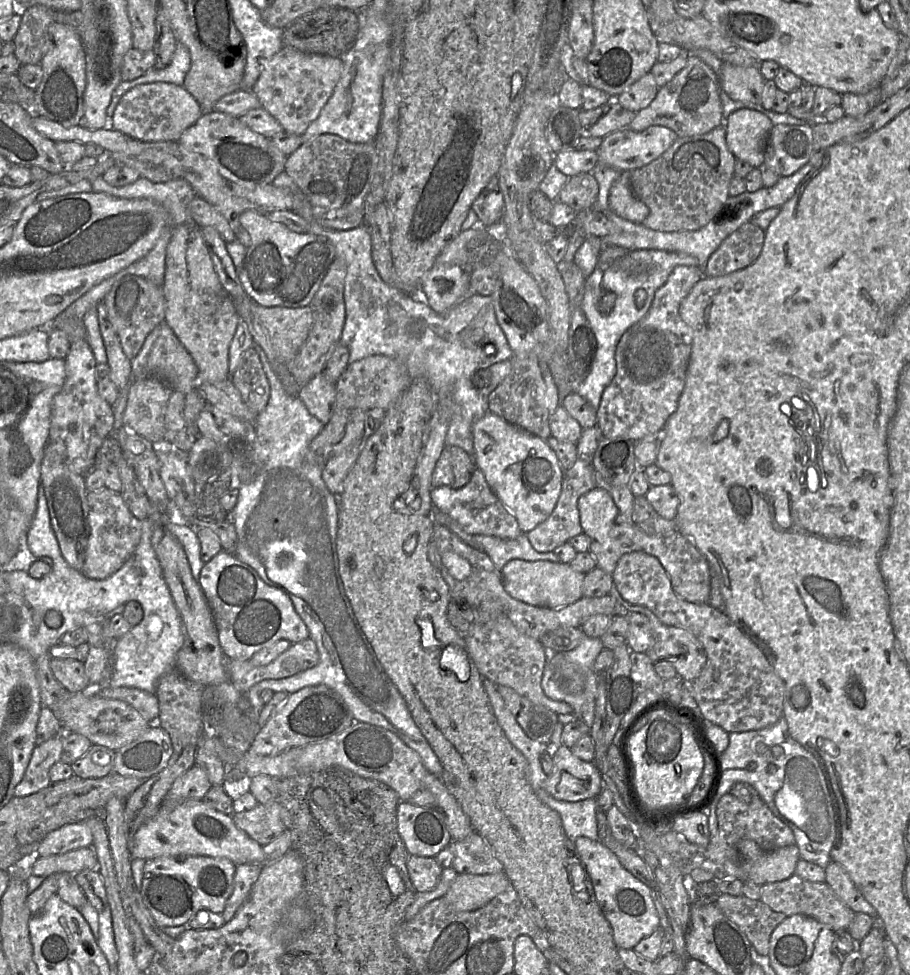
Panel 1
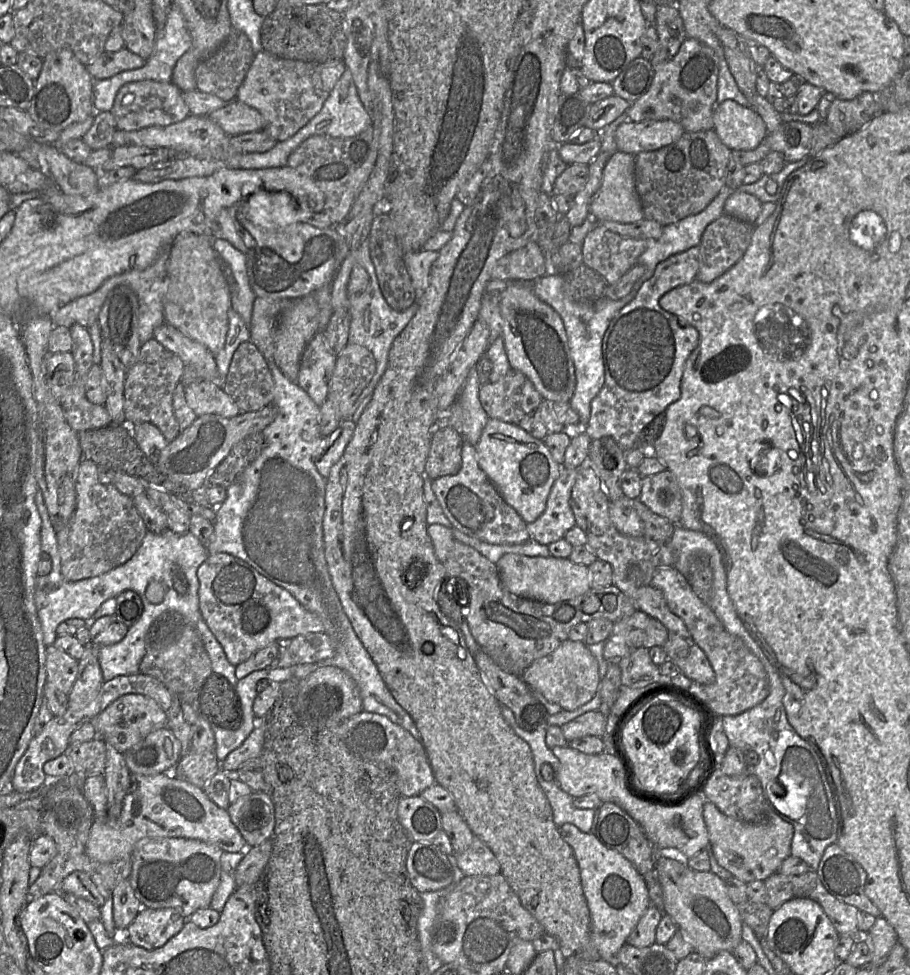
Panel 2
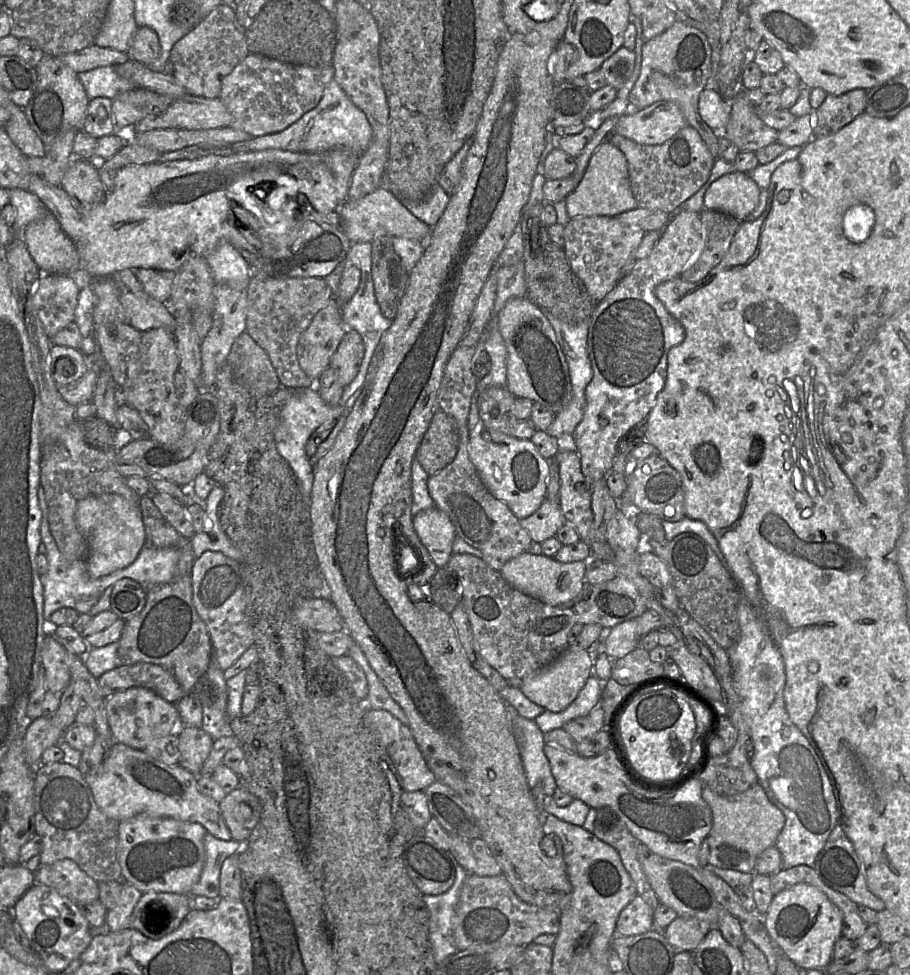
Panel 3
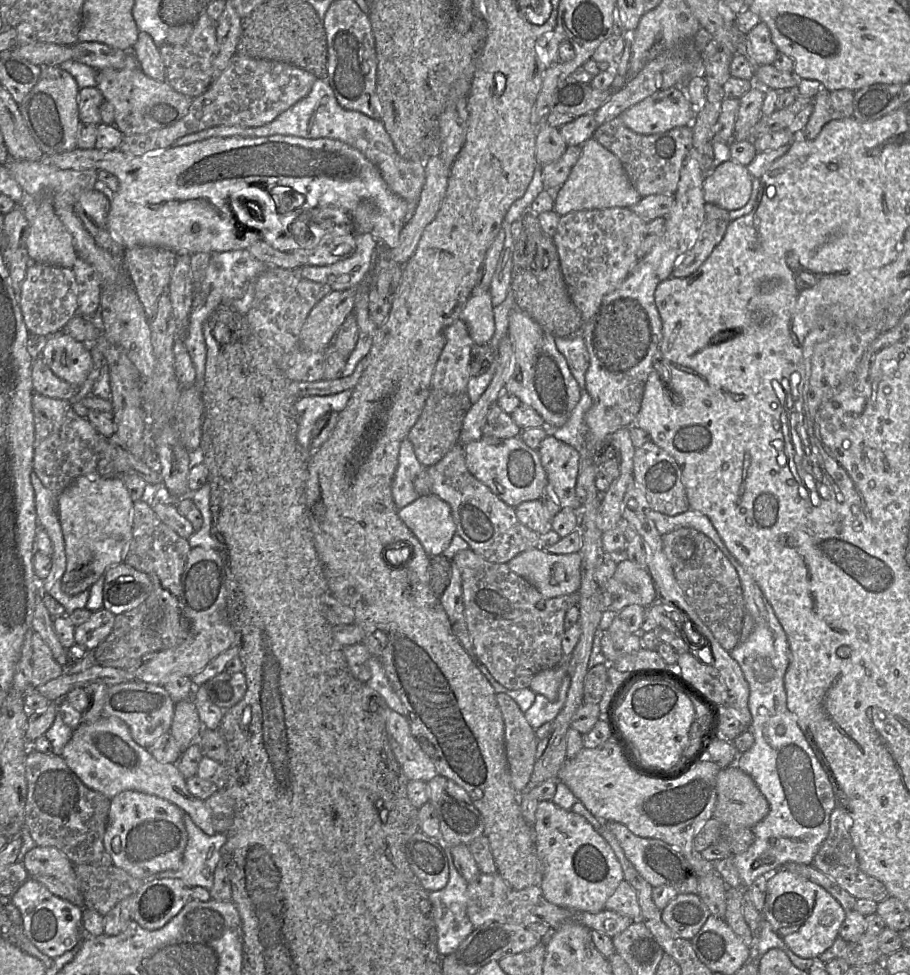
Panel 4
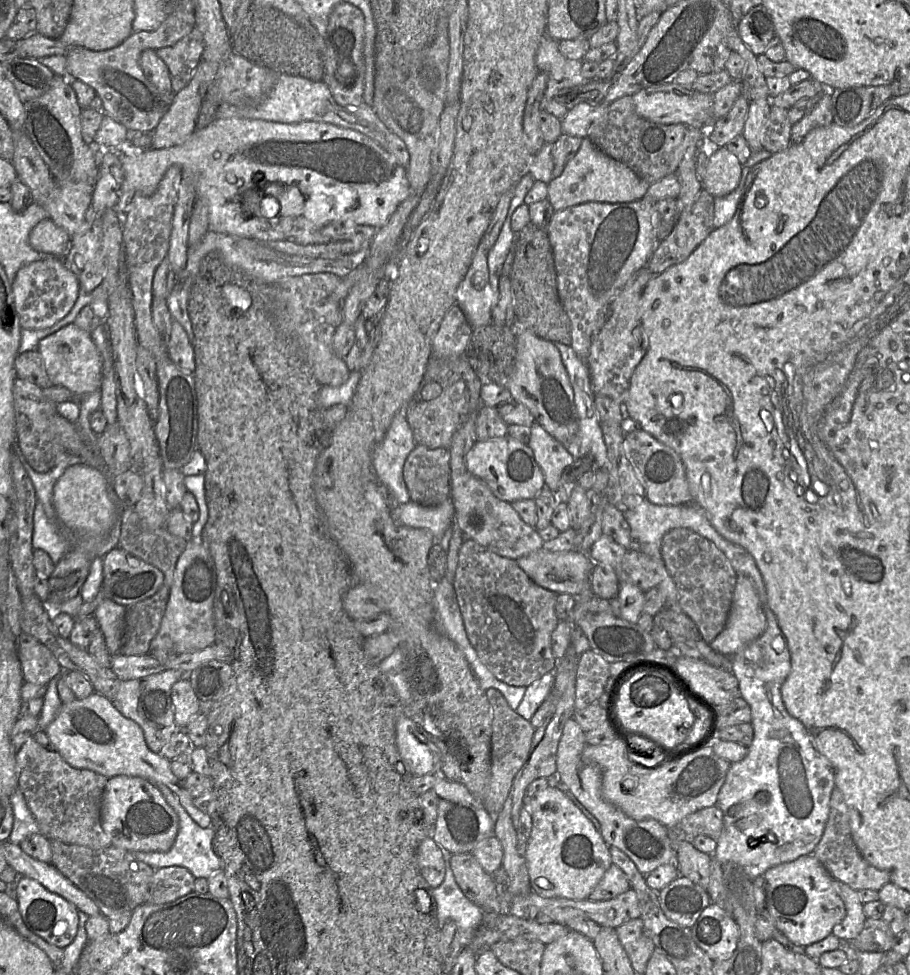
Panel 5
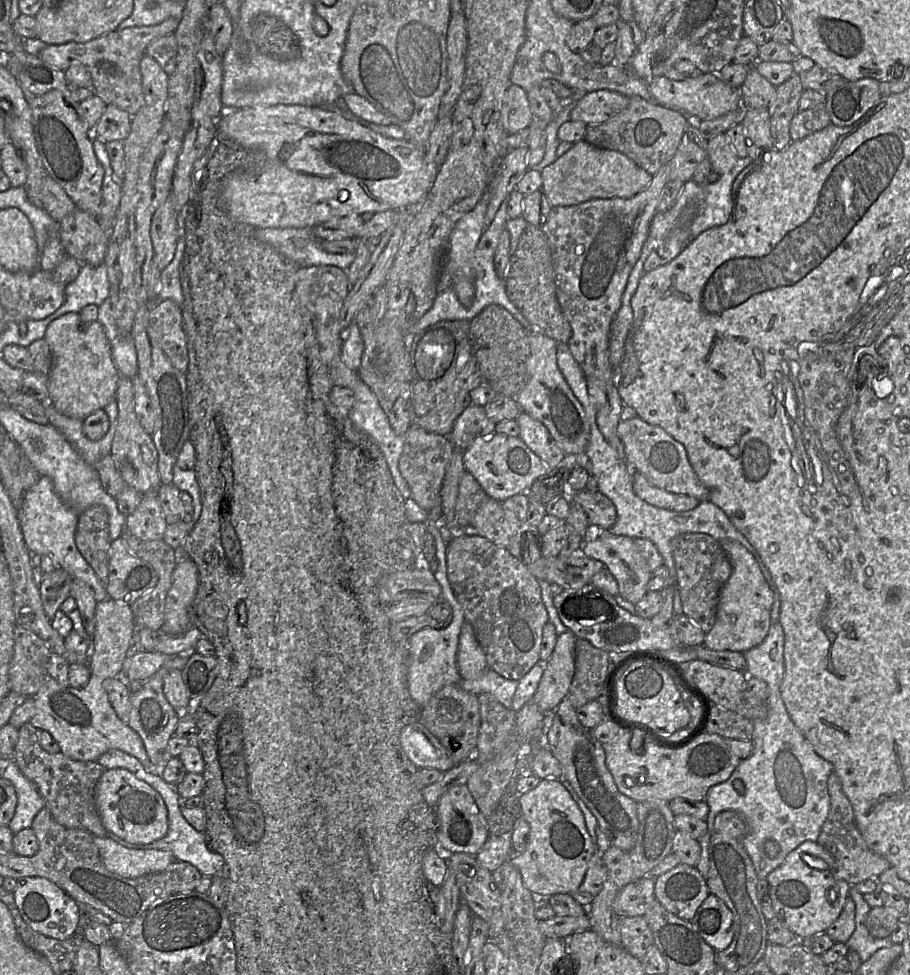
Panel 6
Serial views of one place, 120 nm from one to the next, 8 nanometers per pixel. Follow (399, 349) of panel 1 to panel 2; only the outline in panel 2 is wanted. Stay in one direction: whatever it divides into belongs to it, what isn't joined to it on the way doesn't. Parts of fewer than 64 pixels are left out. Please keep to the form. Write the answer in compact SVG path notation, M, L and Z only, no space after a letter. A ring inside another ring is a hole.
M367 240L363 241L360 244L354 256L350 254L348 260L344 261L329 285L331 289L331 303L333 310L338 310L340 308L349 308L349 342L366 347L371 351L376 360L376 372L373 376L373 379L362 393L362 401L350 419L356 422L370 401L372 392L381 375L385 371L388 361L388 353L393 341L403 331L403 329L407 326L407 324L414 316L416 306L411 306L404 311L396 311L388 305L379 287L375 267L370 256L369 243ZM355 263L360 265L369 275L369 279L372 284L371 294L363 291L361 294L356 294L348 297L347 284L352 267Z

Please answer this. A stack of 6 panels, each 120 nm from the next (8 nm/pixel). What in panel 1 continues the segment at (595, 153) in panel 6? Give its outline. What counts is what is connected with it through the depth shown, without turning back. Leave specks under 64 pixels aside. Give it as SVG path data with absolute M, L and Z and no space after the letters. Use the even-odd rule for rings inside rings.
M620 172L609 193L609 208L618 216L634 223L642 223L649 214L648 207L632 191L630 172Z

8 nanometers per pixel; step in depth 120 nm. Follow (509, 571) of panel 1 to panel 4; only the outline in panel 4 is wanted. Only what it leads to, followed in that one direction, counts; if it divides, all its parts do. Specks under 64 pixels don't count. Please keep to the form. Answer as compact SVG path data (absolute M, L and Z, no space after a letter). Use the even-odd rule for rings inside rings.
M532 548L518 554L507 564L514 573L531 583L545 598L575 593L581 583L579 552L552 554Z

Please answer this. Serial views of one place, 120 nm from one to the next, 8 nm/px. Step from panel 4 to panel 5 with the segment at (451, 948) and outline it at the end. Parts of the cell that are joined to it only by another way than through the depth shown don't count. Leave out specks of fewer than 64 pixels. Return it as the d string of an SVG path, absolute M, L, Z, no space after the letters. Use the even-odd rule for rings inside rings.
M445 849L441 850L445 859L446 873L442 884L433 888L437 903L437 918L441 929L447 921L453 921L456 924L463 947L472 941L485 913L464 895L451 869L452 854Z

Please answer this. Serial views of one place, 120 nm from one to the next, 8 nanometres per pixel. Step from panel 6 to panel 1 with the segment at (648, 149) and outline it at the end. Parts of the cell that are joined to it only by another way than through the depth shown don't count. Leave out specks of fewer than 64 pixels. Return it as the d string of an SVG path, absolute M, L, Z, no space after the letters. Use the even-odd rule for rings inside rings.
M724 125L705 134L678 137L658 158L629 173L633 193L649 209L642 225L664 232L696 231L721 216L735 160L726 143Z

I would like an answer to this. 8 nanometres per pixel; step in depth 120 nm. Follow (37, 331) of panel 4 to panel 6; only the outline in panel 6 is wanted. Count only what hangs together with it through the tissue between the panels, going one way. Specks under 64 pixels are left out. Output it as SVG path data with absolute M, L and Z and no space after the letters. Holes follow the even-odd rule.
M36 269L31 273L27 282L23 282L20 289L20 302L14 316L8 318L14 319L17 323L27 320L43 320L55 313L64 303L65 285L53 280L51 271Z

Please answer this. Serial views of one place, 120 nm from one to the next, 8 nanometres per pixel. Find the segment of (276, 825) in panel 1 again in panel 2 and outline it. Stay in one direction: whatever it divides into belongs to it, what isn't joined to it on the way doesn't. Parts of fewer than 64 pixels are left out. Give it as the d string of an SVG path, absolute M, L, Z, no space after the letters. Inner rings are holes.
M253 791L240 797L230 803L227 812L249 847L271 840L275 828L275 808L266 792Z

